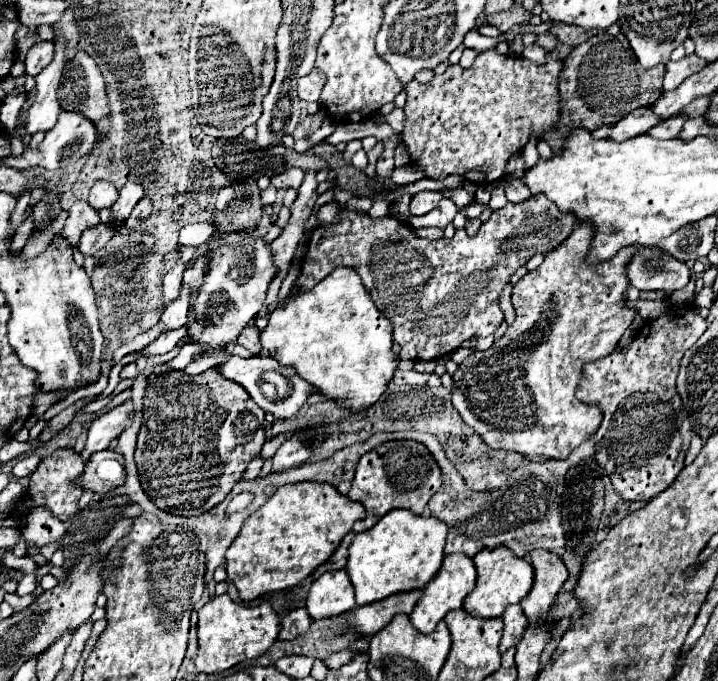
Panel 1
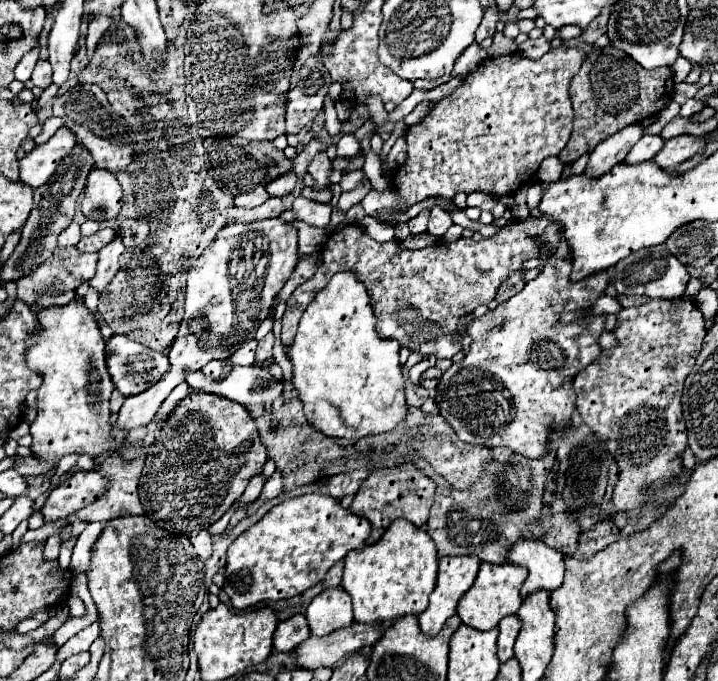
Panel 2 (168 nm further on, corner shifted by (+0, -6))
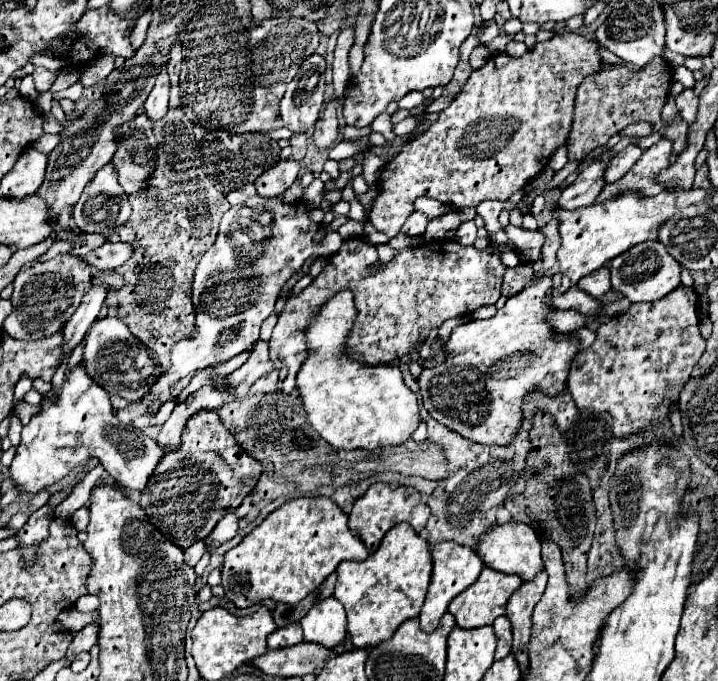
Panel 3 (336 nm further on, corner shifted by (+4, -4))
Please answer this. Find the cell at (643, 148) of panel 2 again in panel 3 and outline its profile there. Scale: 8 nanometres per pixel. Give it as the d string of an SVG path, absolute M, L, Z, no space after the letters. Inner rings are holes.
M627 146L625 150L621 150L605 168L605 182L611 184L611 182L617 182L623 174L627 174L627 170L639 160L639 156L643 154L641 148L637 146Z

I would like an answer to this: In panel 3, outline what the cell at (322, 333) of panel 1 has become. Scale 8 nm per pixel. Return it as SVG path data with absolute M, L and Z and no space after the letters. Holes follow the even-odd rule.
M343 290L335 294L315 316L315 322L311 322L307 330L307 344L309 344L309 358L303 364L303 370L299 370L297 376L297 390L303 398L303 406L307 410L311 426L337 450L375 450L381 446L399 446L405 440L411 438L411 434L421 424L419 416L419 402L417 396L405 386L401 378L401 370L395 364L383 364L383 366L363 366L355 360L351 360L345 352L345 340L347 332L353 328L357 310L353 304L351 292Z

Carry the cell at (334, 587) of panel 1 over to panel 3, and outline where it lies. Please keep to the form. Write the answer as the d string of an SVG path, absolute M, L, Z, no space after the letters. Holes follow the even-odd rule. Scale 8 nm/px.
M325 598L301 618L303 642L315 642L325 648L335 648L347 636L347 618L343 606L335 598Z

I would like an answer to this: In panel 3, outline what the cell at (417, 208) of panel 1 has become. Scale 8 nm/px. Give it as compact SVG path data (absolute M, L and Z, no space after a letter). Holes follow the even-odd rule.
M413 212L407 222L403 224L401 228L401 234L405 236L423 236L425 234L425 228L427 228L427 216L423 212Z

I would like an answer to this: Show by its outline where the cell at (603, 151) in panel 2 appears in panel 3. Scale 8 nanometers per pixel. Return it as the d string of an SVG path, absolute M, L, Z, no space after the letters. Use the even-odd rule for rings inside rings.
M605 152L605 154L601 154L601 160L591 162L589 168L585 168L575 178L575 182L569 184L561 192L561 198L557 200L557 208L575 210L575 208L581 208L581 206L591 206L595 202L595 198L599 196L601 188L605 186L603 172L605 172L609 160L611 160L611 152Z

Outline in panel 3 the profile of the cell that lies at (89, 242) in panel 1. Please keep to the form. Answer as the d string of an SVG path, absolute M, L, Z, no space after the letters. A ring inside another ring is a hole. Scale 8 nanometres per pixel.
M61 254L47 262L25 264L13 280L13 312L5 318L3 330L15 340L39 340L59 332L81 304L87 288L91 288L91 276L93 268L83 260L75 260L71 254Z

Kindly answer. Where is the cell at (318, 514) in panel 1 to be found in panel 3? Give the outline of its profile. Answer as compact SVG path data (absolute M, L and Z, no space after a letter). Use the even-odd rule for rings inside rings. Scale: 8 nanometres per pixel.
M295 498L271 512L239 546L225 554L221 586L237 608L247 608L267 598L283 604L297 604L319 588L321 582L335 572L339 562L365 560L367 556L365 544L353 536L345 512L331 498Z

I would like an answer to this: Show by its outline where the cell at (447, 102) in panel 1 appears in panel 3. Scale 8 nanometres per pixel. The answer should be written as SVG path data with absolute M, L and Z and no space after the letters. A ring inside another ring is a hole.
M577 32L555 34L549 42L537 44L519 58L507 54L491 56L483 68L471 72L471 78L465 82L455 100L439 114L439 120L425 134L405 144L403 150L389 164L385 164L377 182L379 194L371 208L369 222L379 232L395 238L405 220L413 214L413 204L419 196L435 198L455 210L475 208L485 200L509 200L511 194L523 190L529 180L543 172L551 154L567 142L573 122L575 92L581 82L599 72L603 64L599 44Z

